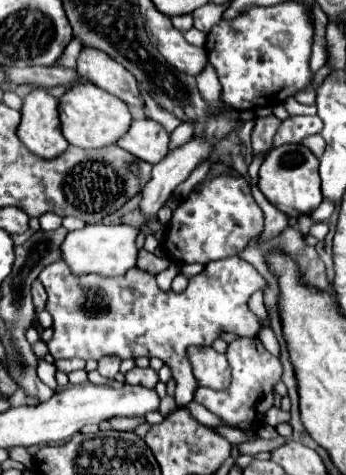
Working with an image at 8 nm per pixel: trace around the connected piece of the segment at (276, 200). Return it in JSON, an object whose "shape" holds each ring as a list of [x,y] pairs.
{"shape":[[[283,144],[273,148],[259,168],[259,190],[265,198],[287,216],[311,214],[323,200],[321,178],[319,178],[319,160],[303,144]]]}

